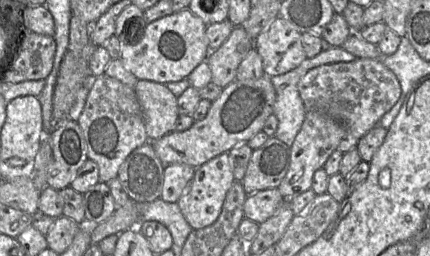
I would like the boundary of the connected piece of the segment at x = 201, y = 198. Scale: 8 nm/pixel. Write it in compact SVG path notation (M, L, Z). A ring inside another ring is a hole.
M228 152L222 153L206 163L195 167L194 177L177 201L184 218L192 229L207 227L217 220L221 213L226 194L234 181L235 178Z

